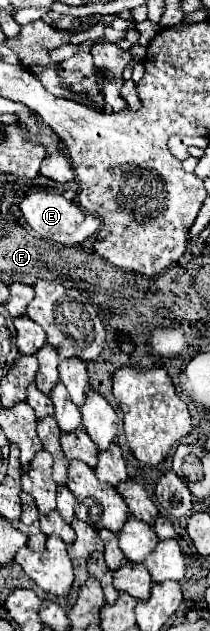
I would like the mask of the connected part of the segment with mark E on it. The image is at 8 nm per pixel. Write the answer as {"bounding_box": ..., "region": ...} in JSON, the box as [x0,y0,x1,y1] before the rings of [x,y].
{"bounding_box":[20,193,100,247],"region":[[[30,193],[22,199],[20,203],[20,211],[26,219],[26,223],[44,239],[50,239],[54,243],[72,247],[72,245],[80,245],[84,243],[90,235],[94,235],[100,227],[100,219],[86,213],[82,207],[78,207],[72,201],[66,201],[62,195],[58,193]]]}

